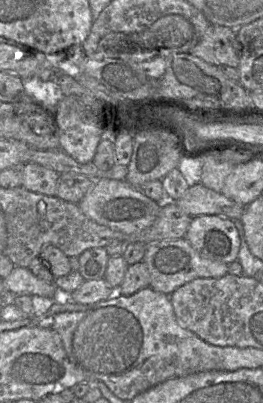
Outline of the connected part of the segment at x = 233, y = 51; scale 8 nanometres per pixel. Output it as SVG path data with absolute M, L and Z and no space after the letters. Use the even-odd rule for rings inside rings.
M211 24L190 54L217 66L237 68L241 44L237 40L236 29Z

